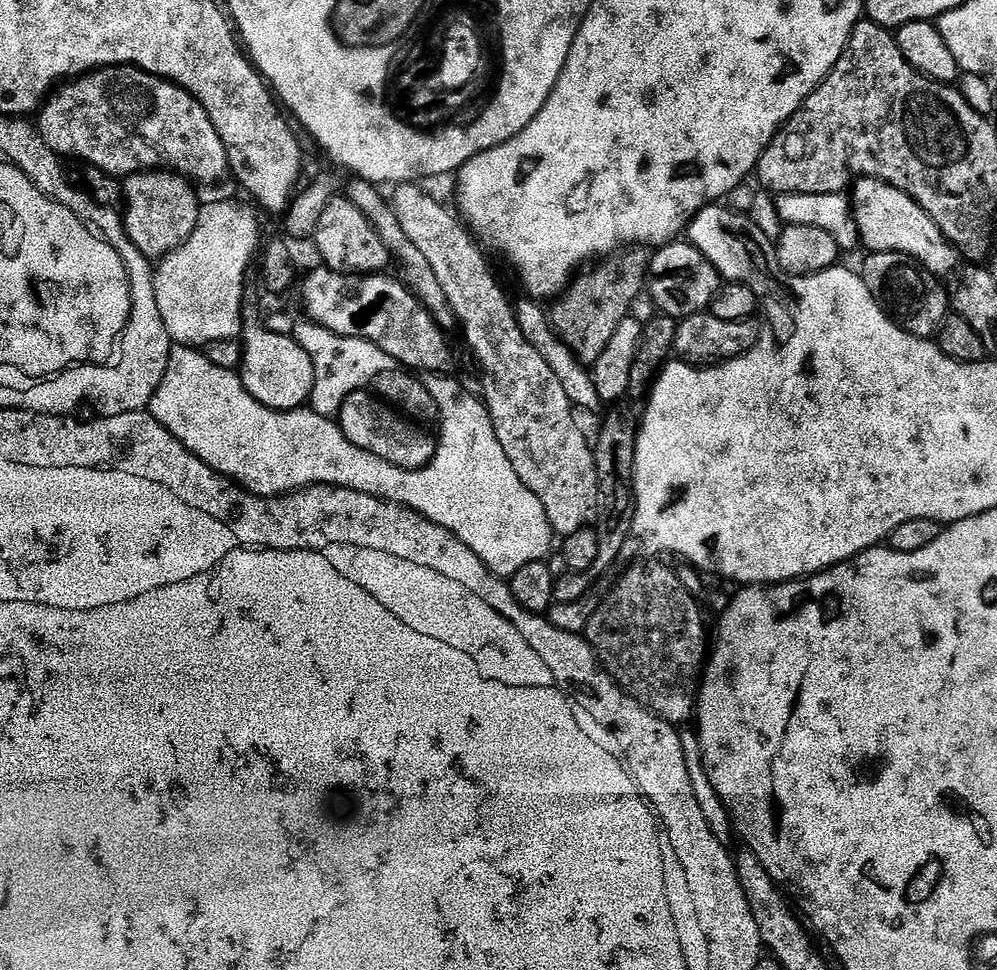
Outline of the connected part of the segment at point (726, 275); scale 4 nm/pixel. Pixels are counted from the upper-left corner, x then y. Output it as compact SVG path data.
M724 206L706 207L688 221L687 243L697 248L716 267L716 271L725 281L745 284L756 292L760 289L760 284L754 285L754 282L762 278L762 269L766 267L766 261L764 261L766 239L760 232L759 226L743 211L733 210L731 207L728 207L729 209L720 207Z

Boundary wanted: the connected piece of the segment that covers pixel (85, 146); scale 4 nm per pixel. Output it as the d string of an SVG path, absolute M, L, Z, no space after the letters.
M98 68L73 79L47 97L46 103L39 109L39 116L39 134L57 156L77 156L85 160L85 165L98 168L113 178L127 178L135 176L137 172L167 170L200 185L212 184L224 175L227 177L230 172L226 146L218 130L214 130L214 122L210 122L203 106L171 80L162 80L159 76L143 72L141 68Z

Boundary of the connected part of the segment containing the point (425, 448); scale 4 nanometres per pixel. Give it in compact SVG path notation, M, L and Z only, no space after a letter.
M364 390L350 393L339 410L338 425L345 440L364 452L397 464L399 468L422 468L431 462L437 441L433 437L431 440L422 429L415 428L412 425L415 423L409 422L403 415L397 414L391 407L385 406L371 395L368 397L367 394Z

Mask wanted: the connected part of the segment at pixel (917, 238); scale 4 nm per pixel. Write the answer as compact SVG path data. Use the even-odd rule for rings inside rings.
M860 178L851 189L850 203L856 217L859 243L865 244L868 252L901 252L912 256L937 278L950 275L956 263L961 263L958 249L942 234L934 218L930 218L930 214L926 214L926 210L902 190L881 180Z

